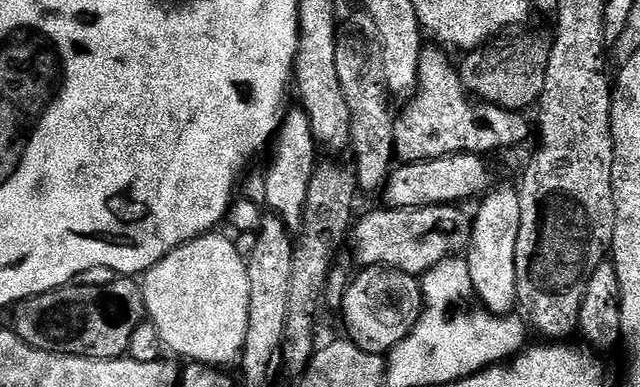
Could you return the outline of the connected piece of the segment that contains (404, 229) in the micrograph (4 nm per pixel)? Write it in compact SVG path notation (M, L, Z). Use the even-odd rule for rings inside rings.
M435 204L429 208L390 208L380 206L377 212L368 212L355 221L351 229L351 239L356 239L357 265L373 268L374 266L390 266L400 268L406 274L417 278L423 277L434 266L444 260L450 260L467 253L472 242L472 220L463 212L463 207L450 204Z

